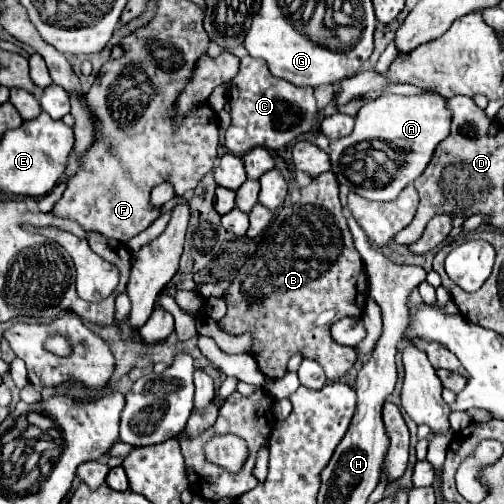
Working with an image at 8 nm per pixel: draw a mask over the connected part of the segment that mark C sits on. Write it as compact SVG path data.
M252 56L240 60L240 72L230 82L228 92L232 122L226 130L224 144L236 156L242 156L256 146L276 150L290 144L300 134L312 130L314 116L318 114L318 104L314 100L312 88L300 88L288 80L272 76L266 62Z

